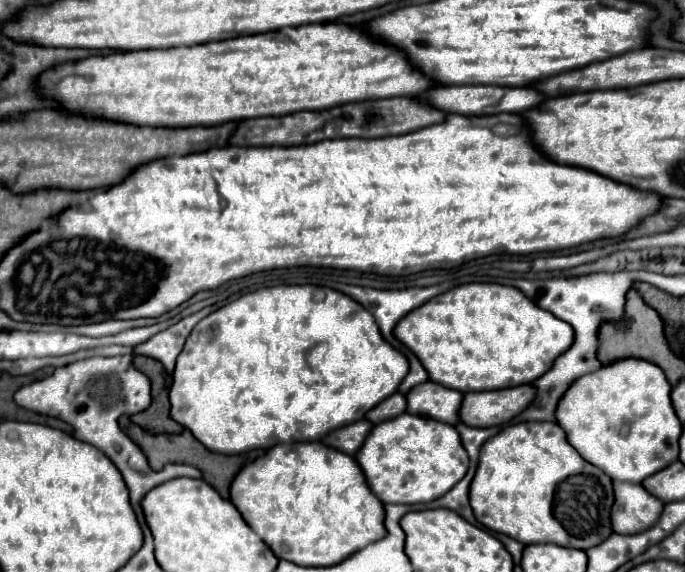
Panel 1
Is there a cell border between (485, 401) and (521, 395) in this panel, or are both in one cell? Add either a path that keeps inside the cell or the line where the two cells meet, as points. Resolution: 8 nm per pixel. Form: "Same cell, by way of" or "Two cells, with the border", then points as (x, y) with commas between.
Same cell, by way of (503, 394)

